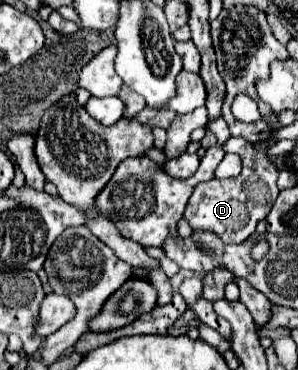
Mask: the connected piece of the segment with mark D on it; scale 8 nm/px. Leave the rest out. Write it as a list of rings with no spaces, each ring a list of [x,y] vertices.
[[[231,137],[225,143],[225,151],[239,153],[239,157],[243,159],[243,171],[231,179],[211,179],[199,183],[187,203],[185,219],[193,229],[203,227],[215,231],[225,243],[243,243],[249,235],[255,233],[257,223],[265,219],[271,203],[275,203],[277,199],[279,171],[269,157],[263,157],[263,153],[255,151],[255,147],[243,137]]]

